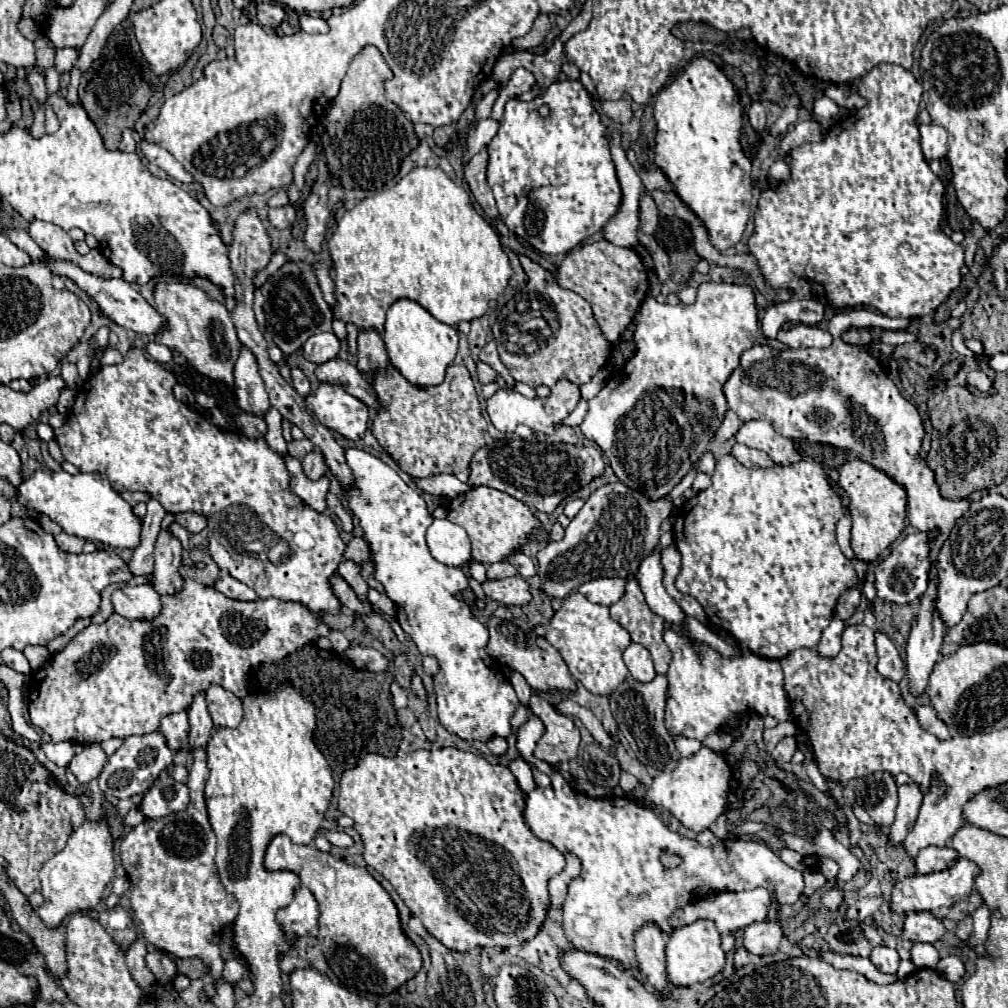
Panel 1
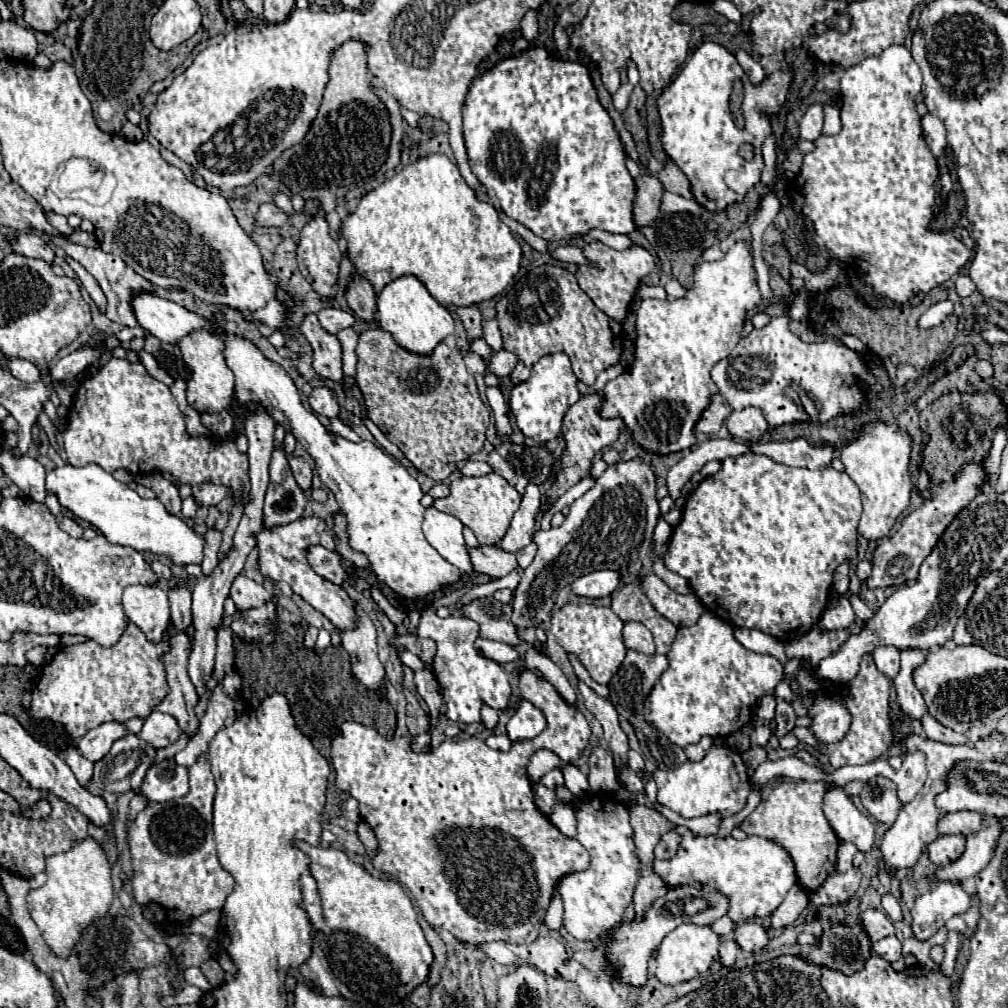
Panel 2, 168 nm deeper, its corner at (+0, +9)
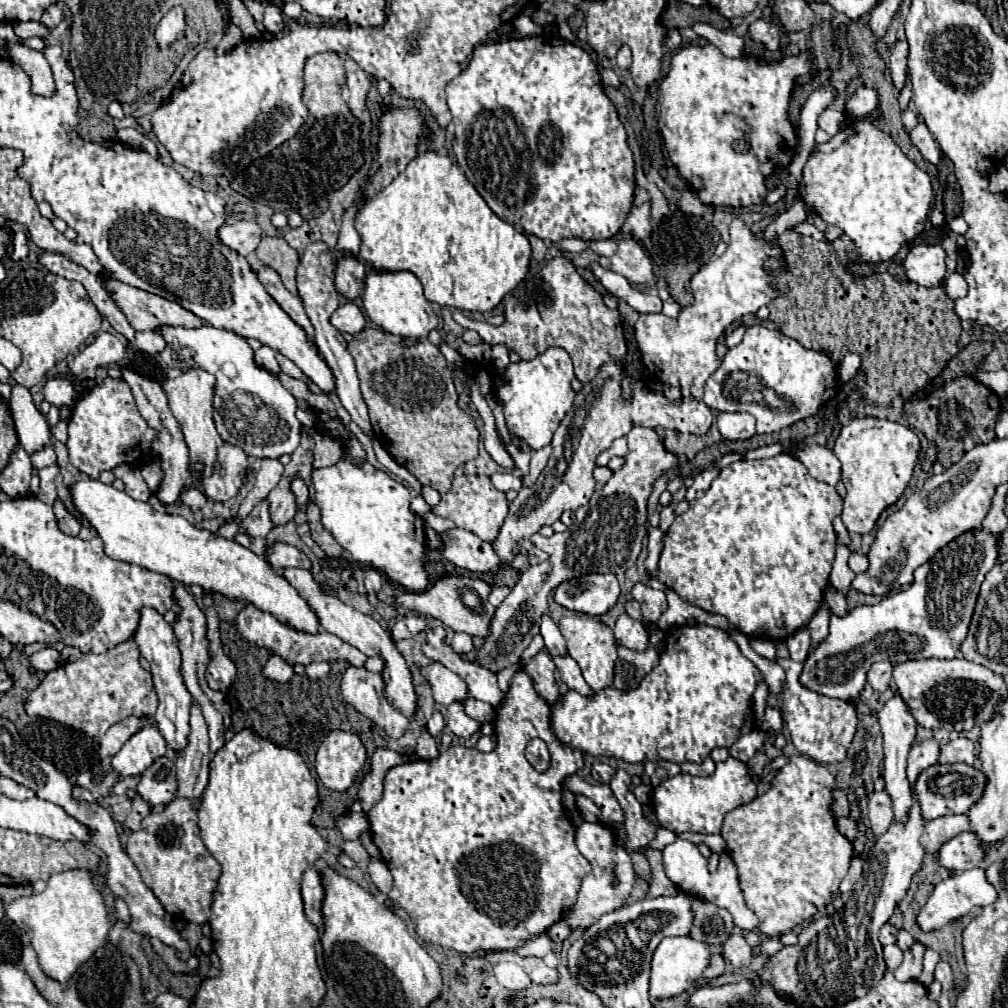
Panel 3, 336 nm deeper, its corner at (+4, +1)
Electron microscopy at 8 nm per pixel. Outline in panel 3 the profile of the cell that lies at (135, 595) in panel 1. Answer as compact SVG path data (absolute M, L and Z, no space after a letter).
M143 608L141 610L141 620L139 620L139 628L135 632L133 638L141 650L141 654L147 658L147 662L151 664L151 676L153 676L153 686L159 698L159 708L153 716L155 726L159 726L159 732L163 734L167 748L175 752L175 756L181 754L181 750L187 746L187 738L189 738L189 708L191 708L191 694L185 688L183 682L183 672L181 672L181 654L175 642L175 634L173 634L173 626L167 624L163 620L163 616L153 610L153 608Z

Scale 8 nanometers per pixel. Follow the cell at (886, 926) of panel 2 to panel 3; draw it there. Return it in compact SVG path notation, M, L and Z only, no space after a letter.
M887 922L887 924L881 928L881 934L879 934L881 944L895 944L895 940L897 940L897 932L899 932L899 928L895 928L893 924Z

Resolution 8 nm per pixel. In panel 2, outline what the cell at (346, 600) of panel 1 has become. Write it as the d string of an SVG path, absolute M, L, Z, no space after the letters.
M311 546L309 548L309 564L311 568L323 576L325 580L341 586L345 576L345 570L341 568L341 556L337 552L331 552L323 546Z

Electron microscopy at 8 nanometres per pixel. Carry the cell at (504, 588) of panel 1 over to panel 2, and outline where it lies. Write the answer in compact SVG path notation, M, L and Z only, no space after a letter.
M479 546L475 550L469 550L471 562L475 572L487 574L491 578L505 578L509 572L517 568L515 554L503 552L499 546Z

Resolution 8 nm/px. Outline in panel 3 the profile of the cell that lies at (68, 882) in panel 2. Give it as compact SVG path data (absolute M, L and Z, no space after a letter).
M69 870L53 874L47 880L43 894L33 894L29 898L17 898L7 906L7 916L25 930L31 946L37 952L41 970L57 980L67 982L75 970L91 958L91 954L107 942L109 920L105 902L99 890L91 882L87 870Z

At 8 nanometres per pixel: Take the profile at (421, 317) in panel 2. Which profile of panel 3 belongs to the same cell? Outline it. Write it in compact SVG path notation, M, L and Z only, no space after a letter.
M369 270L365 280L363 280L363 306L367 316L379 324L385 332L389 334L397 334L405 338L405 344L415 344L419 338L427 338L427 334L437 328L439 320L429 304L429 300L423 296L423 288L421 282L417 280L415 274L407 272L407 270L399 270L399 272L389 272L389 270Z

